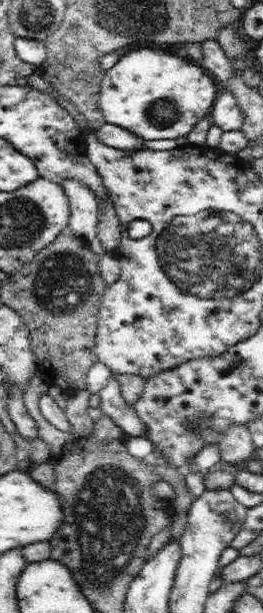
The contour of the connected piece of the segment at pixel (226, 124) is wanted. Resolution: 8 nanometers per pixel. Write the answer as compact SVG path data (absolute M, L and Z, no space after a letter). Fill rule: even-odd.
M228 87L221 95L216 97L209 116L212 125L219 127L223 131L241 130L241 126L243 126L245 119L245 114L238 106L235 96Z

